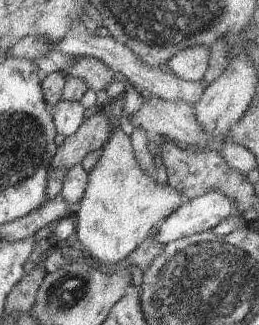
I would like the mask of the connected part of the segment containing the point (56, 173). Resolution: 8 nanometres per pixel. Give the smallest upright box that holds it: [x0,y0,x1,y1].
[46,110,112,200]

